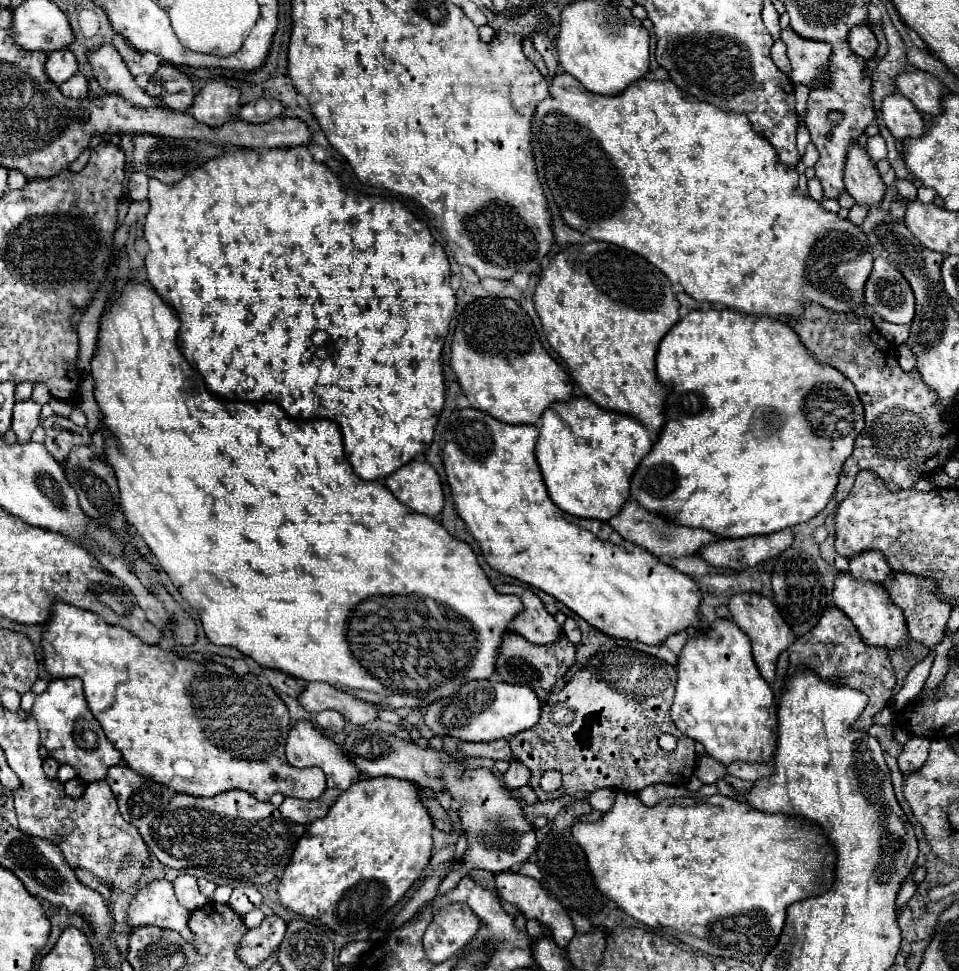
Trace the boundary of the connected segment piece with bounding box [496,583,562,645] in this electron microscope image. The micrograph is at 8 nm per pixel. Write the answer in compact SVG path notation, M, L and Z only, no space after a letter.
M502 583L496 585L496 591L498 593L514 593L522 599L524 609L510 623L510 629L514 633L518 633L524 639L528 639L530 643L538 643L538 645L554 643L560 637L562 627L544 609L544 603L538 599L536 593L532 593L530 589L522 589L520 585L502 585Z

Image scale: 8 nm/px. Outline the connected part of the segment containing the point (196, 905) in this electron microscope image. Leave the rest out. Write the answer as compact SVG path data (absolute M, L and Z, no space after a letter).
M180 875L180 877L174 881L174 891L176 891L178 901L180 901L188 911L200 909L202 905L208 903L208 899L198 891L196 879L190 877L190 875Z

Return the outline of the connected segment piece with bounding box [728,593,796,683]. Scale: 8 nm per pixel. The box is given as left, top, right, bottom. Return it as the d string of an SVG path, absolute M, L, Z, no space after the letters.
M736 593L730 597L728 601L728 609L730 615L734 619L734 623L750 637L752 641L752 655L756 661L756 667L760 671L760 675L772 683L776 677L776 659L782 651L786 651L790 647L790 643L796 639L794 633L790 631L790 627L786 625L786 621L782 619L782 615L778 613L778 609L774 607L772 599L760 593Z

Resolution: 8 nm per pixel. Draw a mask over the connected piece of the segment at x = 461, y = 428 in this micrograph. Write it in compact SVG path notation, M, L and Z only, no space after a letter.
M472 407L460 409L454 425L446 433L442 465L450 493L458 515L466 521L474 539L480 543L486 563L498 573L510 575L556 597L592 627L618 639L658 645L670 633L700 627L696 615L700 607L700 589L688 575L668 567L646 549L622 539L608 523L578 519L554 505L534 453L536 439L538 427L508 425Z

